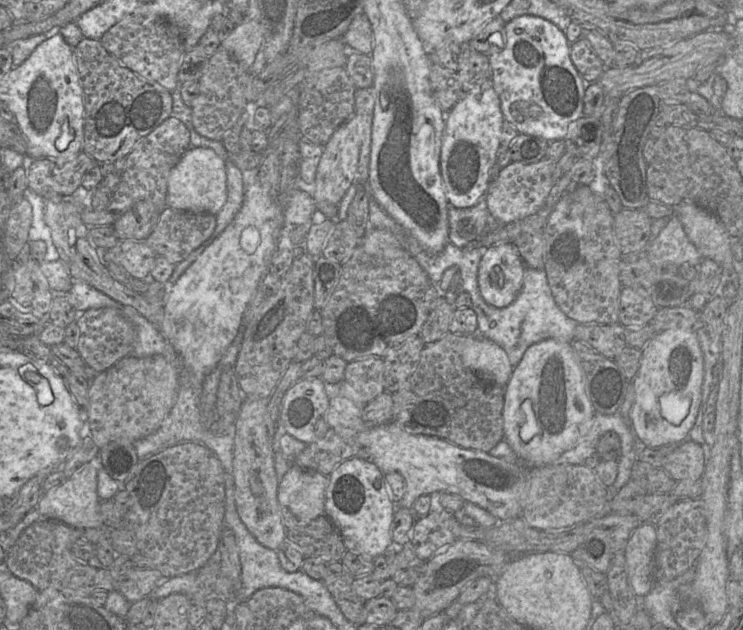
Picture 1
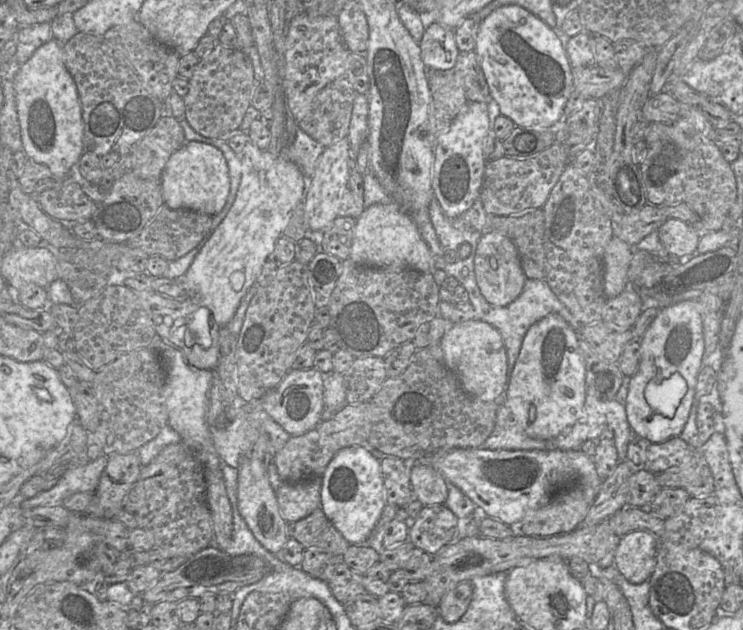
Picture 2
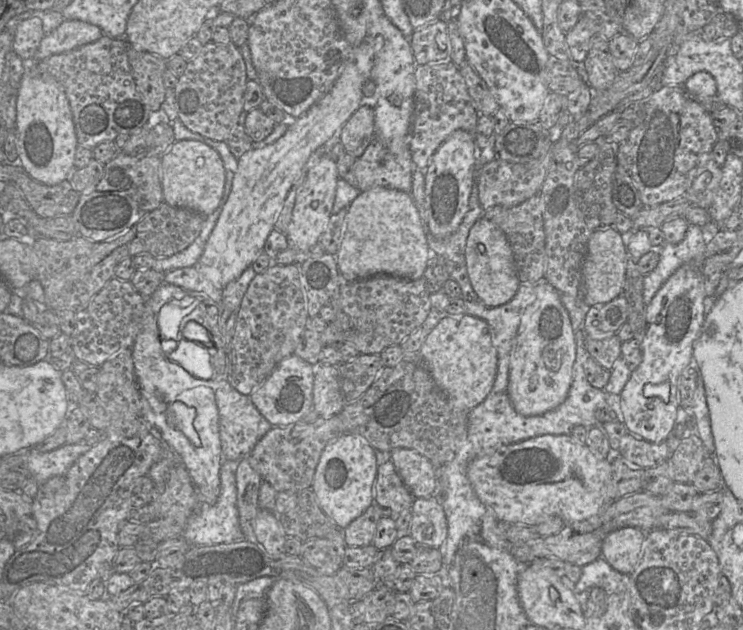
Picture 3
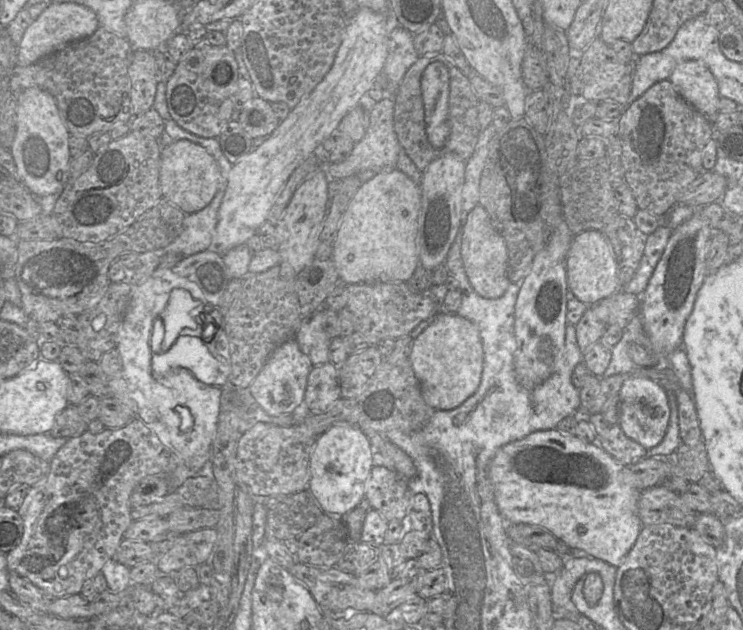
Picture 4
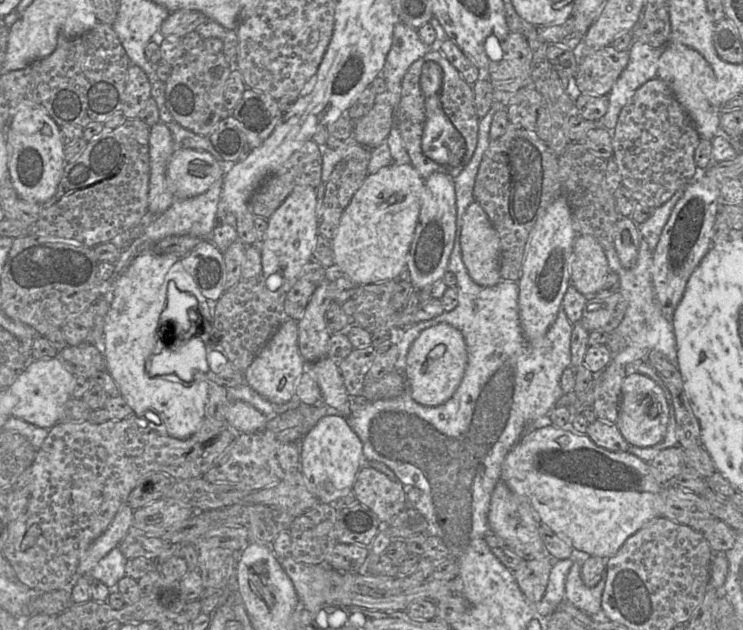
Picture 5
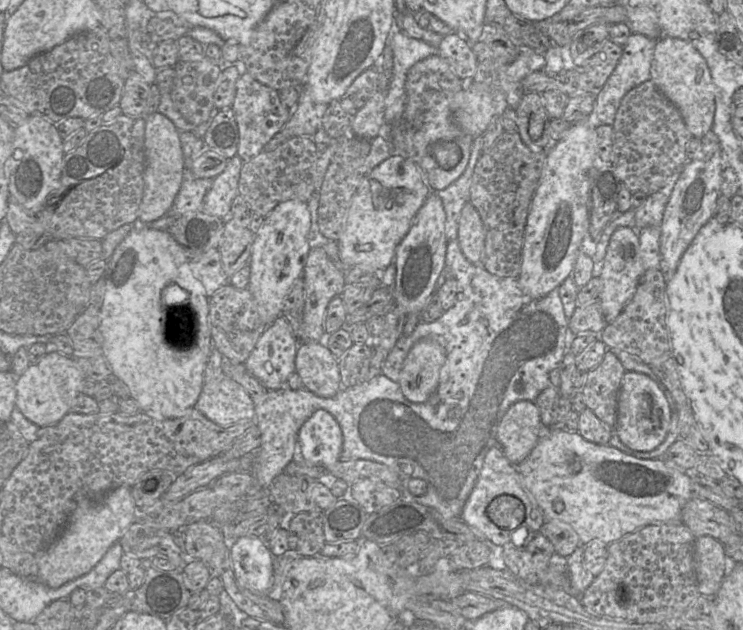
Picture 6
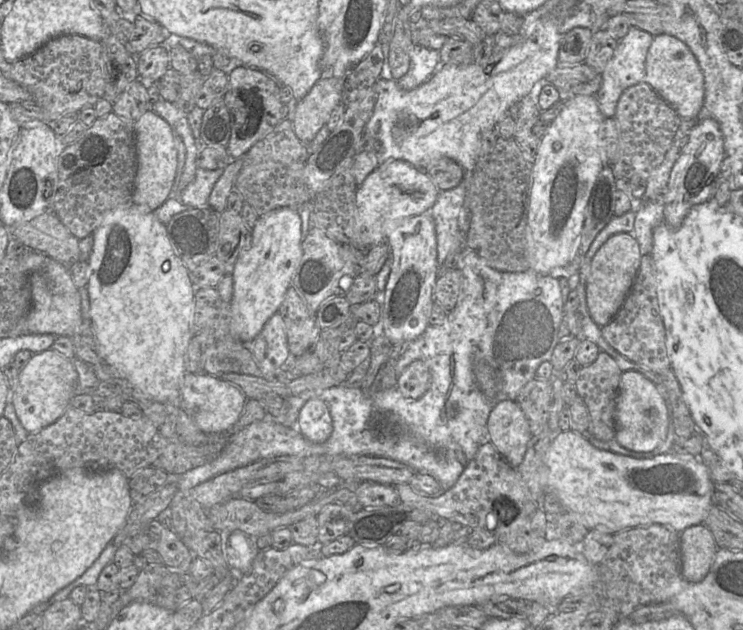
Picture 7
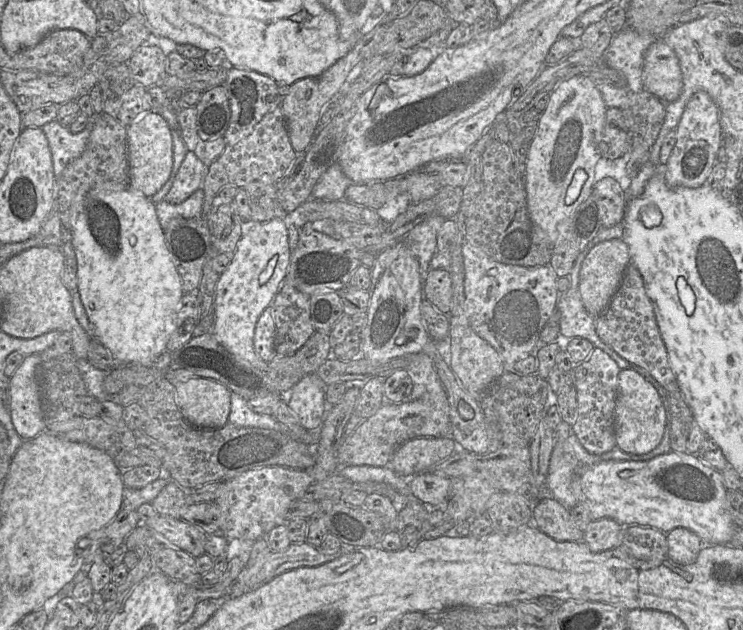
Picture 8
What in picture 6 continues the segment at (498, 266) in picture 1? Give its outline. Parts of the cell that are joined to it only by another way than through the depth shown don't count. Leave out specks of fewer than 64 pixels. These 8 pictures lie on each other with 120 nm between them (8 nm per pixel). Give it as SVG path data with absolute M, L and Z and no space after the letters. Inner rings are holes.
M469 201L460 215L458 240L463 254L471 263L483 266L485 238L485 227L480 214Z

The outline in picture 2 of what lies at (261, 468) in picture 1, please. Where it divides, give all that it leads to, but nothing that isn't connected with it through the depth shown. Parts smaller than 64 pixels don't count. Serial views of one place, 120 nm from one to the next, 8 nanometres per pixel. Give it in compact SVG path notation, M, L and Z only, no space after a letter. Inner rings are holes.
M243 458L238 469L238 510L256 540L272 554L279 554L287 542L287 522L281 516L276 493L266 473L252 473L247 458Z

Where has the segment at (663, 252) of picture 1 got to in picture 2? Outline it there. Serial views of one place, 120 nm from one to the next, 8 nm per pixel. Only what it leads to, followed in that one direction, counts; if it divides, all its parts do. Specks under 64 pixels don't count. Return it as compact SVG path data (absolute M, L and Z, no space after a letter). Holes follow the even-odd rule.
M667 218L658 233L667 253L679 258L690 258L696 253L700 234L694 225L680 219Z

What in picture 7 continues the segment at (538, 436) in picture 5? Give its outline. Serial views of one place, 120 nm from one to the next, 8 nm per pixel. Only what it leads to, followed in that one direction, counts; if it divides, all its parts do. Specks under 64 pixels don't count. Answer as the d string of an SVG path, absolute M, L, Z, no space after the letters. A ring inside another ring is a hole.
M560 431L544 455L546 482L544 492L553 493L564 510L576 514L588 530L599 529L615 534L632 528L660 524L678 532L703 524L713 504L714 482L706 464L692 455L669 451L651 458L638 459L593 446L582 434Z

